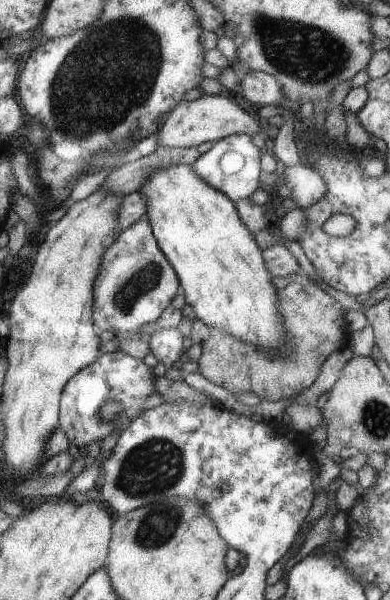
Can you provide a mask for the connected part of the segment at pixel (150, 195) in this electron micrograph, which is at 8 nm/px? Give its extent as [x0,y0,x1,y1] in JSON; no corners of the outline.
[141,164,286,355]

